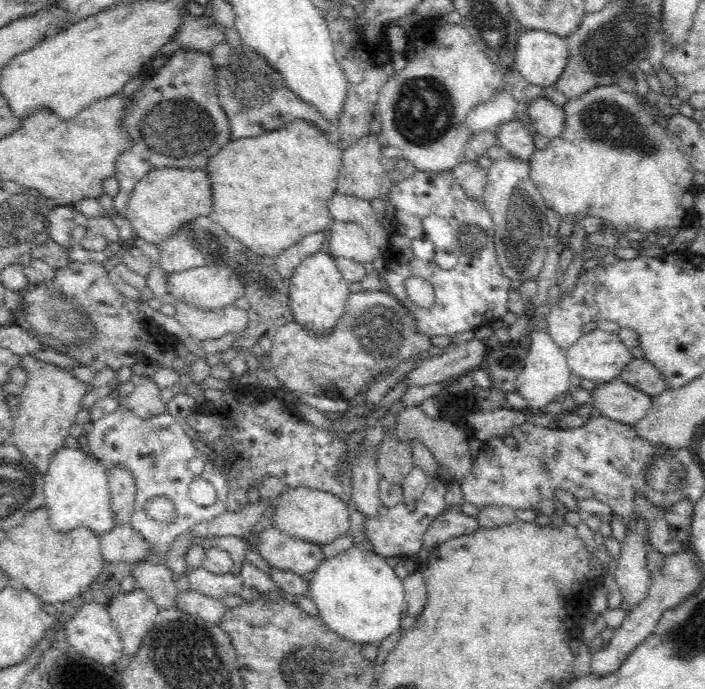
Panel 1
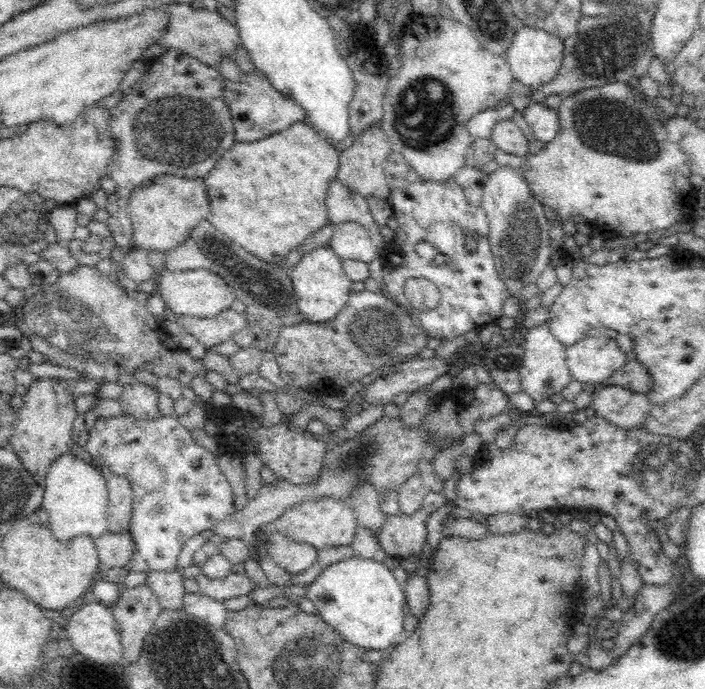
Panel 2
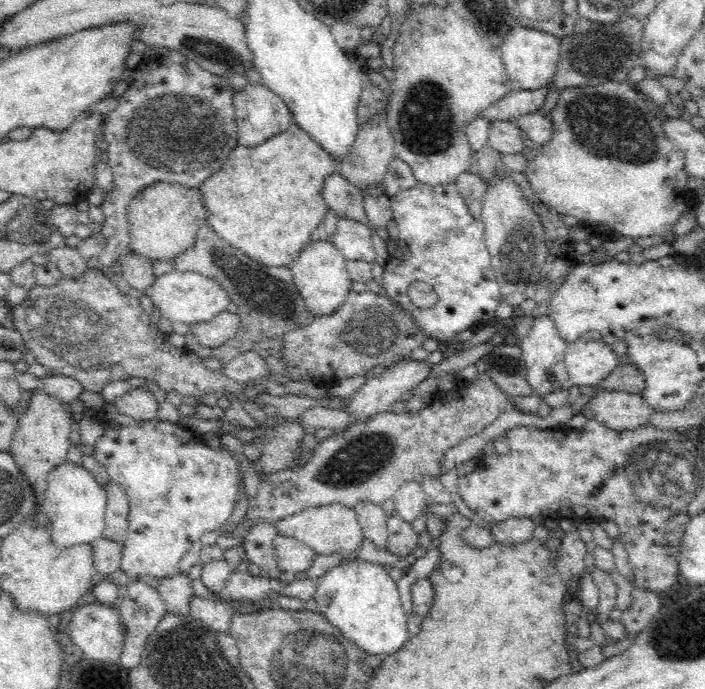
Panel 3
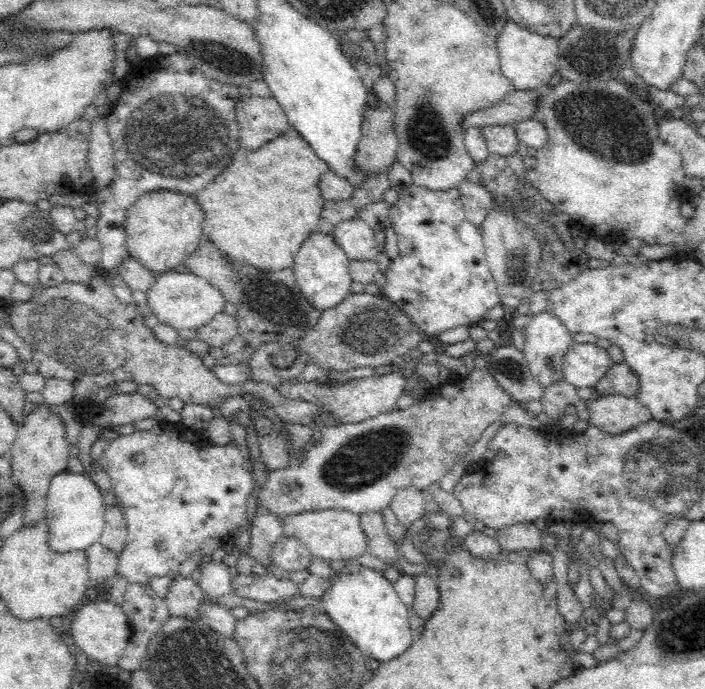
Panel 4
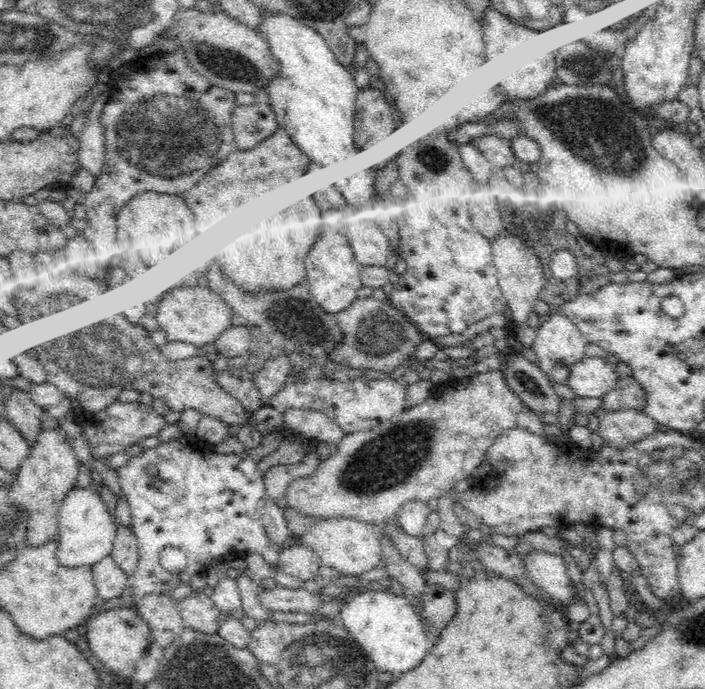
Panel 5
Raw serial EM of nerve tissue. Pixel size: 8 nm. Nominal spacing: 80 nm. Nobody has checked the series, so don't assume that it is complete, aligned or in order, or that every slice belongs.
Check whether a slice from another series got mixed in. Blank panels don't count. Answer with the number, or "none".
none

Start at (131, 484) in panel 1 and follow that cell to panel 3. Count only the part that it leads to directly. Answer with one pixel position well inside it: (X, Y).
(116, 518)

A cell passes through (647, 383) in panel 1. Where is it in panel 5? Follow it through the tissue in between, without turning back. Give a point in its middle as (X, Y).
(627, 394)

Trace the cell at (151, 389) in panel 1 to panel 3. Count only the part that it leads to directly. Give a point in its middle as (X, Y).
(141, 404)

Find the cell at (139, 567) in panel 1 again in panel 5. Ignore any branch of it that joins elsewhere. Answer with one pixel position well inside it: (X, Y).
(198, 611)

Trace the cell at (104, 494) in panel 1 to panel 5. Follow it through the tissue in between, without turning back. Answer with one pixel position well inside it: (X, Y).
(87, 532)

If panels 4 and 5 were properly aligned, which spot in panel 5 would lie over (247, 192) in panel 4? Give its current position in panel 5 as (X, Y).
(237, 186)

